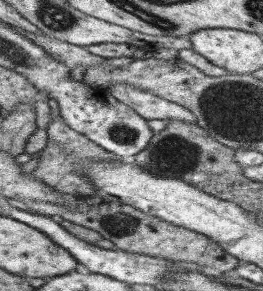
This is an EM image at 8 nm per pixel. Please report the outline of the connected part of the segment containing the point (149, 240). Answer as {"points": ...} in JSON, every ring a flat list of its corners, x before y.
{"points":[[71,194,63,195,63,199,65,199,65,206,33,200,21,200,21,202,25,203,29,209,41,213,41,215,43,215,43,211,46,211,51,215,59,215,64,220,92,229,100,233,105,239,112,241,119,250,161,257,173,262,193,263,204,270,216,273,228,272,238,267,239,260,229,255,210,237,160,220,156,216,122,204,115,199,90,200,89,197,73,196]]}

